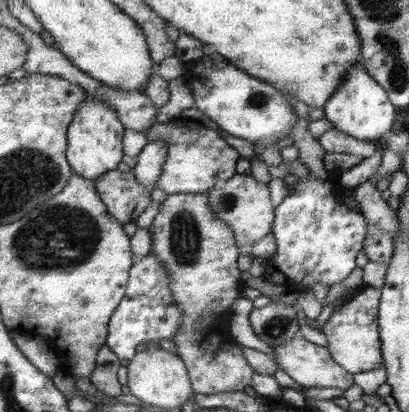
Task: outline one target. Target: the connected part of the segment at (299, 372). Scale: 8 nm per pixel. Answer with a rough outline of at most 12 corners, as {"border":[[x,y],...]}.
{"border":[[302,336],[273,346],[277,366],[303,388],[353,386],[327,348]]}

